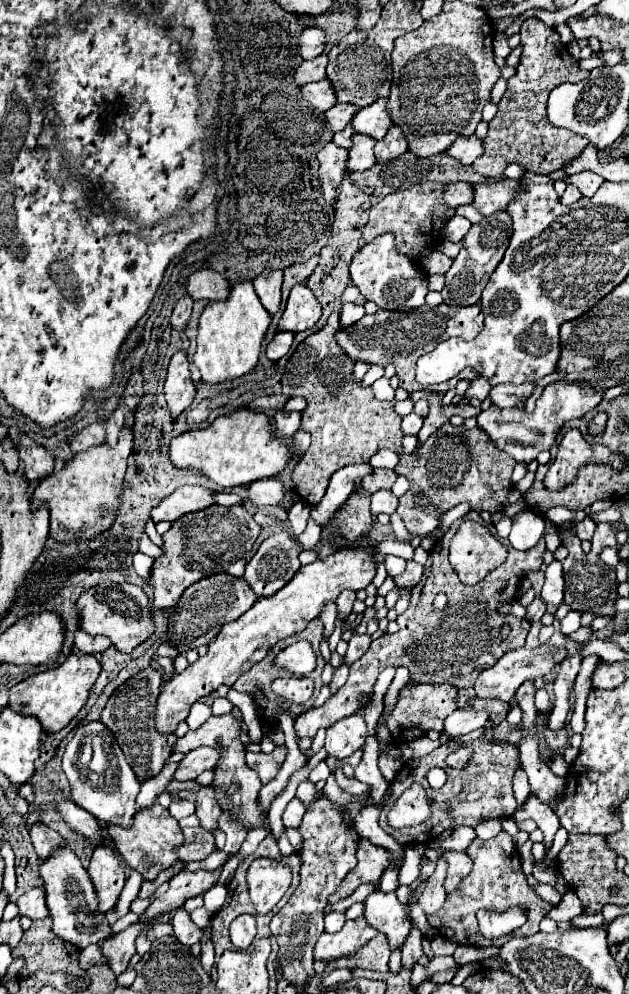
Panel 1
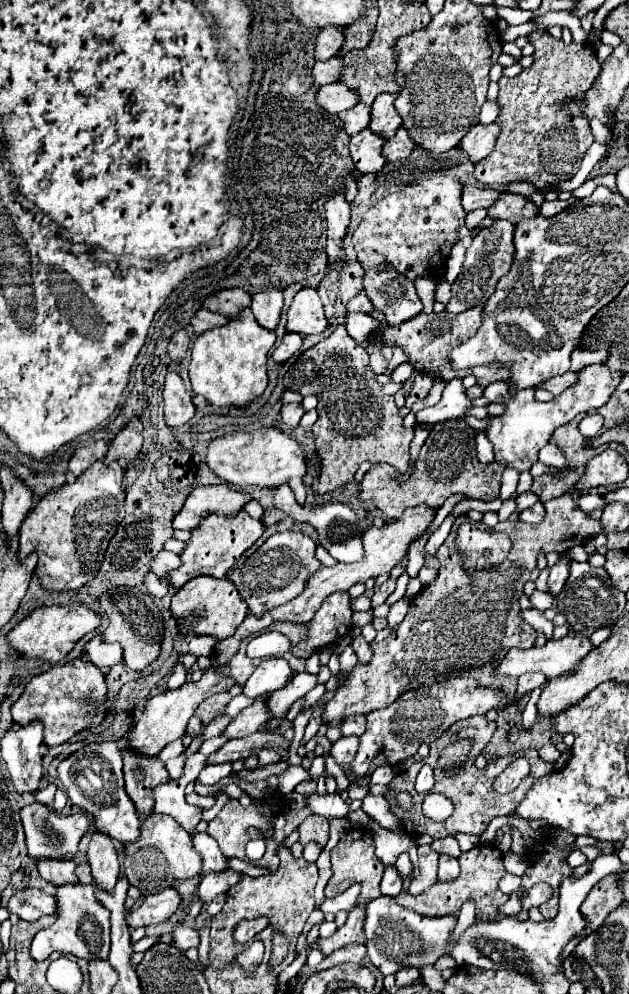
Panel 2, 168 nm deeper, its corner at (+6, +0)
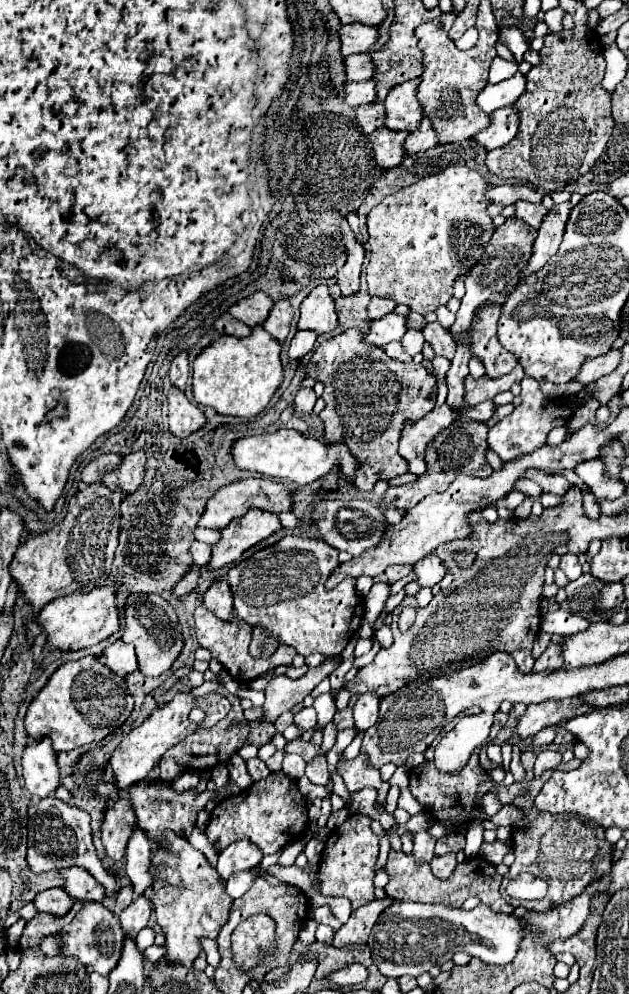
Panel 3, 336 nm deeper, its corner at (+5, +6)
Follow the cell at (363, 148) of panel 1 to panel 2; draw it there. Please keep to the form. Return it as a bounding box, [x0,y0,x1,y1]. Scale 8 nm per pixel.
[351,129,387,173]

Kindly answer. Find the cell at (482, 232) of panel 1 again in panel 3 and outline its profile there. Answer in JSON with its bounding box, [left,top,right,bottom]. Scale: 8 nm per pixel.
[450,217,534,335]

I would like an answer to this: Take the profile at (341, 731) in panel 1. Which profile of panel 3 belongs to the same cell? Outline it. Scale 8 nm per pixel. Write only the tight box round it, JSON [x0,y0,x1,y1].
[354,693,380,731]

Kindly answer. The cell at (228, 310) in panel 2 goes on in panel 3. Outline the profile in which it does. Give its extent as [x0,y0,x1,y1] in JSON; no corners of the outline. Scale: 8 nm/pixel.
[228,291,272,327]

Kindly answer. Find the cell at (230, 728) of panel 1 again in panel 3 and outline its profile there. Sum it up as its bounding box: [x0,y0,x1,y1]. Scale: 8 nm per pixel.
[262,657,338,723]

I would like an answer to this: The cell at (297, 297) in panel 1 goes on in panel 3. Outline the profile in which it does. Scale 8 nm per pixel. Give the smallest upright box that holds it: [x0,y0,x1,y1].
[298,285,338,333]

